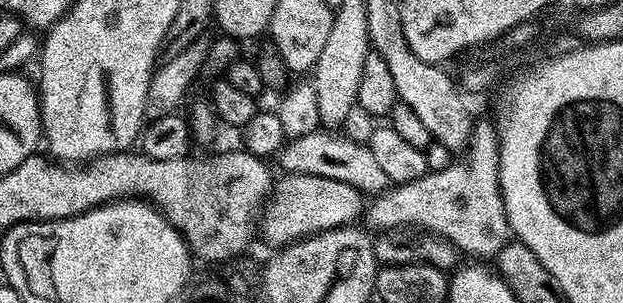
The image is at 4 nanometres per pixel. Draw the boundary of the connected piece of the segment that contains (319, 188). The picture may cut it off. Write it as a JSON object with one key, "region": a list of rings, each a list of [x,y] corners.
{"region":[[[300,173],[284,174],[274,182],[268,196],[267,204],[263,207],[259,217],[259,233],[274,247],[289,245],[303,237],[315,233],[322,233],[325,229],[340,228],[354,224],[358,216],[362,216],[365,199],[359,189],[350,187],[347,183],[340,183],[335,179],[326,179],[325,176],[301,175]]]}

